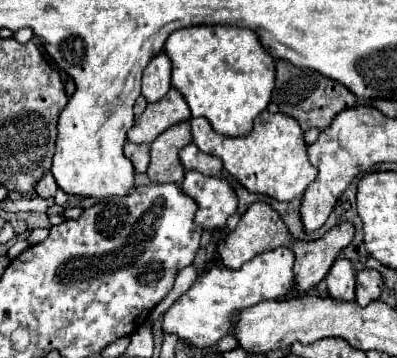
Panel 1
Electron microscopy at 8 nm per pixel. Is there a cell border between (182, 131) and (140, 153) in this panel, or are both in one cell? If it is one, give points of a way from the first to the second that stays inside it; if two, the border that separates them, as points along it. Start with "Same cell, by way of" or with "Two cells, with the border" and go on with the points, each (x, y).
Two cells, with the border (146, 173), (146, 170), (148, 169), (151, 160), (149, 145)

